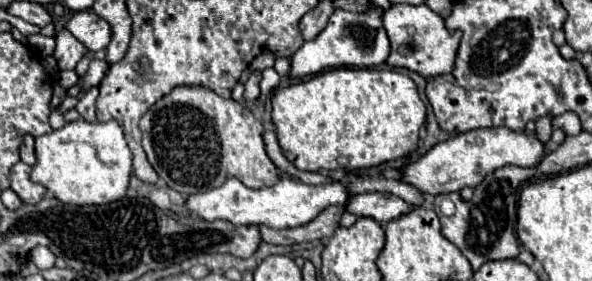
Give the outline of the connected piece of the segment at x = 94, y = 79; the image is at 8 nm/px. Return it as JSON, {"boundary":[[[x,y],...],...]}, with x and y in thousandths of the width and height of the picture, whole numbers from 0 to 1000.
{"boundary":[[[155,214],[149,256],[139,270],[139,313],[149,320],[152,306],[166,306],[182,242],[186,242],[186,228],[179,214]]]}

